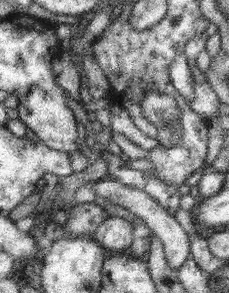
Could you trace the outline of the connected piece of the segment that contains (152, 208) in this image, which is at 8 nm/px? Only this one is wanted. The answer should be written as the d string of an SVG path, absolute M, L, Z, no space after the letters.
M107 178L104 180L94 181L91 183L94 185L94 190L97 197L105 197L109 204L119 205L124 209L133 213L136 218L140 218L146 226L152 236L156 236L160 240L164 258L171 269L178 270L184 261L189 257L189 237L182 229L182 226L174 219L174 216L170 215L168 212L164 211L160 205L156 204L148 195L145 195L142 191L138 189L130 188L129 186L119 183L114 178Z

